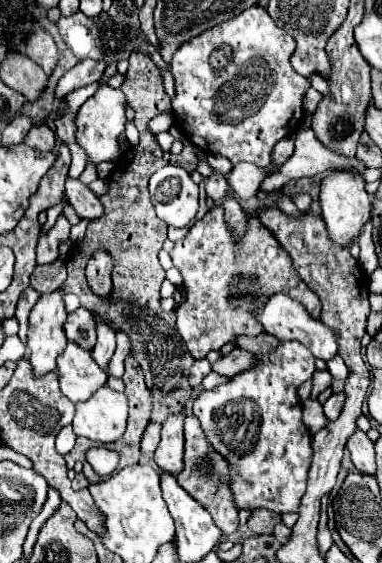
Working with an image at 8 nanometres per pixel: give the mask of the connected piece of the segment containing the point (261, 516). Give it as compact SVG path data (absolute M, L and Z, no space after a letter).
M253 511L249 517L249 529L255 535L271 535L275 525L281 521L281 515L271 513L271 511Z

